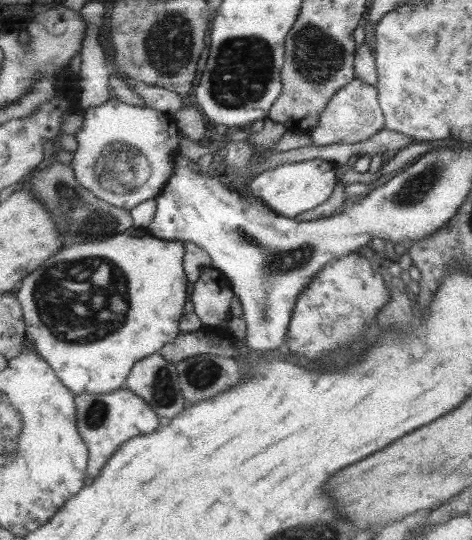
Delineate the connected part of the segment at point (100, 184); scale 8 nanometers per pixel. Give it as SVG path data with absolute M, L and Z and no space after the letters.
M107 99L105 103L91 106L83 114L83 126L75 134L79 144L73 154L70 167L75 180L89 192L93 192L99 200L107 204L130 211L137 204L155 198L165 187L175 169L175 155L179 150L179 128L168 114L153 108L134 106L120 99Z

